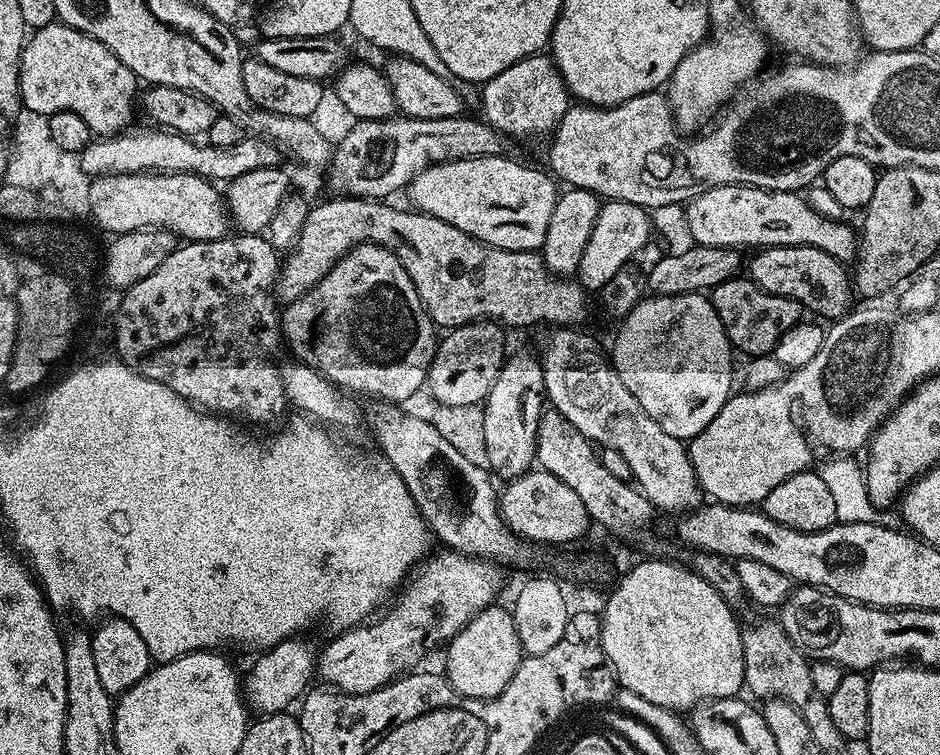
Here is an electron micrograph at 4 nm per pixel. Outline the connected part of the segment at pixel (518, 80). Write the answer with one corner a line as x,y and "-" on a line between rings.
548,54
527,56
522,62
514,62
514,66
487,80
481,92
484,92
480,96
484,103
483,119
506,138
551,133
570,107
570,93
564,87
555,60

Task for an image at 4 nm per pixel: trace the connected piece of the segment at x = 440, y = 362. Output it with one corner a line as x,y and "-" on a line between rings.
488,318
447,331
437,343
428,371
426,388
431,398
449,407
483,403
506,359
503,331
497,321

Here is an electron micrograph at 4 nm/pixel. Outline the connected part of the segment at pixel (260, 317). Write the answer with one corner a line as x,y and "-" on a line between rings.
268,238
232,239
198,240
196,242
200,248
204,248
204,264
180,264
180,260
176,260
176,264
172,264
172,260
167,257
166,262
162,262
162,266
158,266
158,270
154,270
154,274
146,274
146,278
142,278
142,282
137,283
140,288
152,288
152,292
148,292
148,304
152,304
152,320
148,320
148,332
152,332
152,372
148,372
146,378
170,386
170,390
177,392
182,399
201,409
211,410
216,414
231,414
233,417
244,415
252,424
272,424
283,414
284,408
286,409
280,364
277,361
272,361
280,344
282,348
282,312
279,307
276,309
278,297
274,291
282,264
278,259
277,249
273,247

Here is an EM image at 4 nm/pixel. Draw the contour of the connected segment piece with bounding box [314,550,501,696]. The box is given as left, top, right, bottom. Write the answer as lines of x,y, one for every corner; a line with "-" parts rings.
440,550
437,556
429,555
411,573
406,587
395,597
396,605
377,624
365,622
331,637
333,640
315,657
315,675
319,679
321,676
325,680
321,681
329,689
346,692
349,696
361,696
383,688
385,684
397,679
405,670
411,669
413,667
411,664
423,654
427,644
441,643
440,645
443,645
451,640
465,628
470,618
474,618
495,601
492,599
500,588
499,571
501,569
493,561
481,560
479,556
466,556
463,552

